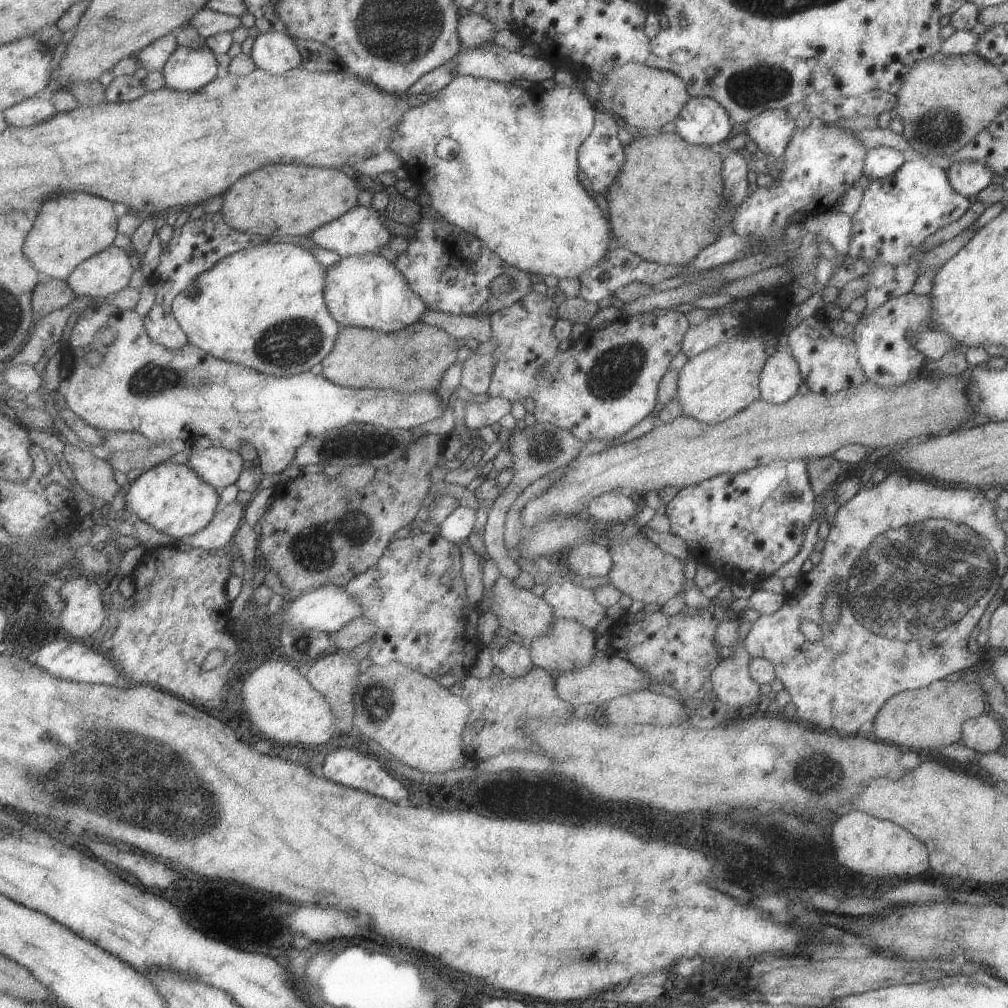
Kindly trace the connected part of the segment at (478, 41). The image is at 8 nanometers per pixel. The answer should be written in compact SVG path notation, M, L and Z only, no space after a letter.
M475 13L461 17L460 37L467 48L479 48L487 42L495 42L495 33L499 28L484 15Z

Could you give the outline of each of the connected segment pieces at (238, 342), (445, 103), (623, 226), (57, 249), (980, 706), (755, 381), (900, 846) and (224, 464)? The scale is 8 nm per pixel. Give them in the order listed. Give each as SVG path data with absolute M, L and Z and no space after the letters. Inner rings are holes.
M273 243L261 244L255 248L236 252L231 256L227 256L217 263L211 270L201 274L196 280L195 286L197 286L197 292L193 295L182 295L174 300L172 309L175 318L179 321L179 324L183 327L185 334L189 337L189 344L205 350L207 354L226 360L232 363L237 363L249 368L254 368L259 372L275 375L276 377L290 377L307 372L319 364L331 354L333 348L335 348L336 340L340 334L342 326L336 321L336 318L329 310L327 302L325 302L325 286L327 286L328 280L328 268L323 266L315 253L303 248L303 246L295 246L292 243Z
M458 75L447 88L438 92L434 98L425 104L406 109L404 119L401 120L400 127L397 128L397 134L393 136L393 144L389 146L403 158L404 168L409 177L417 187L422 187L432 199L431 205L436 212L445 218L447 222L459 226L463 230L475 234L486 245L496 252L507 264L513 265L528 273L541 274L545 276L555 276L559 278L577 278L599 264L607 255L607 244L609 244L609 226L607 219L603 218L601 210L593 202L581 180L579 180L579 169L581 169L579 155L580 148L585 144L585 139L591 134L593 128L593 106L585 98L586 92L576 87L567 87L557 85L554 89L544 89L541 94L525 90L517 84L498 81L495 79L486 79L473 75Z
M674 131L640 132L624 146L624 152L626 154L629 152L627 159L615 182L608 187L604 195L617 246L625 248L639 258L643 257L647 262L683 266L687 264L689 258L697 256L701 248L715 241L725 226L730 226L735 209L725 208L723 204L725 200L721 196L723 182L720 175L722 162L719 154L712 152L709 146L689 144ZM705 178L709 194L707 206L705 206Z
M77 192L55 196L41 206L41 216L24 246L25 256L33 262L42 277L67 281L79 264L114 244L120 233L119 224L120 218L117 218L113 202L105 198Z
M959 679L955 682L936 680L929 686L914 691L901 691L888 698L873 716L871 737L907 746L903 751L935 750L960 741L961 724L964 720L987 712L984 692L977 683Z
M738 333L731 340L719 342L719 344L706 348L703 352L688 358L683 368L678 370L677 376L676 397L681 407L681 413L697 420L697 422L715 424L737 414L753 401L759 400L759 374L761 374L761 369L768 357L764 351L766 342L762 336L746 339L746 335Z
M849 812L841 816L831 832L831 842L835 846L835 856L841 866L855 874L867 874L869 878L913 878L919 872L927 870L928 850L925 846L909 836L903 828L887 822L877 820L865 812Z
M213 445L209 448L199 448L199 450L190 447L188 464L220 491L231 484L236 484L241 478L245 468L244 461L240 451Z

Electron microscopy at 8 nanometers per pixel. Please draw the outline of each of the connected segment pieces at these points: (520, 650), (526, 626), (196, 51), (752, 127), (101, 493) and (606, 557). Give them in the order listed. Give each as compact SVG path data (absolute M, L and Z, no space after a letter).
M497 634L488 647L493 664L513 678L521 678L536 667L530 648L525 648L521 642L513 642L507 636Z
M500 576L495 581L491 592L494 593L491 609L497 614L499 623L511 633L533 640L545 636L549 632L549 628L552 628L556 616L553 607L544 596L536 596L530 589L521 588L521 586L515 584L515 579L509 580L505 576Z
M206 43L203 48L179 46L162 72L169 88L195 92L213 82L220 74L219 68L216 52Z
M786 109L765 110L744 123L745 134L755 142L760 156L783 156L785 144L796 128L796 122Z
M64 442L64 449L61 456L71 468L78 484L91 497L100 498L105 503L113 502L117 493L120 492L120 489L126 488L117 484L117 480L115 480L115 470L112 464L106 462L104 459L97 458L91 451L87 451L87 449L81 449L78 445Z
M593 541L577 544L559 561L571 567L571 570L574 570L581 578L603 577L612 568L612 557L608 548Z

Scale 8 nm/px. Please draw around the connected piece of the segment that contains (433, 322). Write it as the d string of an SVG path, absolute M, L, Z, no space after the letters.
M428 309L421 322L429 326L444 328L445 332L456 339L473 338L480 345L490 343L493 339L493 325L490 314L477 314L477 316L454 315L443 311Z

